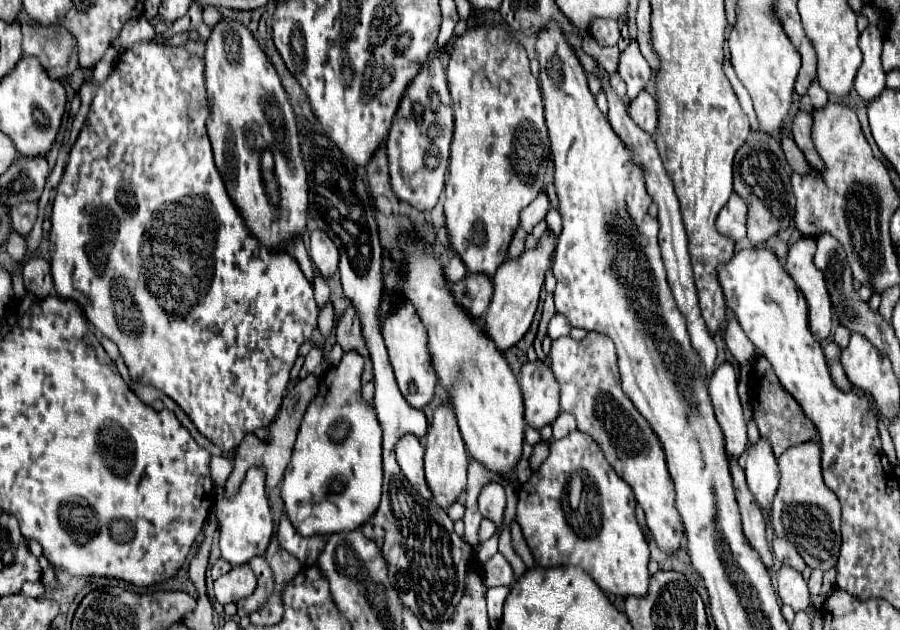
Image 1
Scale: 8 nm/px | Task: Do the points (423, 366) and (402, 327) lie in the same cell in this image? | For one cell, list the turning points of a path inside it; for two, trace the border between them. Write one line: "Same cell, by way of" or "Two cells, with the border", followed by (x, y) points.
Same cell, by way of (409, 351)

